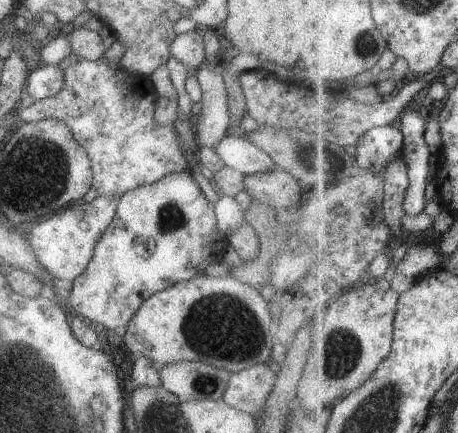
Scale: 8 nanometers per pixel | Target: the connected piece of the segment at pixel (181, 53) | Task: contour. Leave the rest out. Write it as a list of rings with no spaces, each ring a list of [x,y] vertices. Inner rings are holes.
[[[201,29],[186,31],[174,37],[169,46],[170,56],[195,73],[206,65]]]

